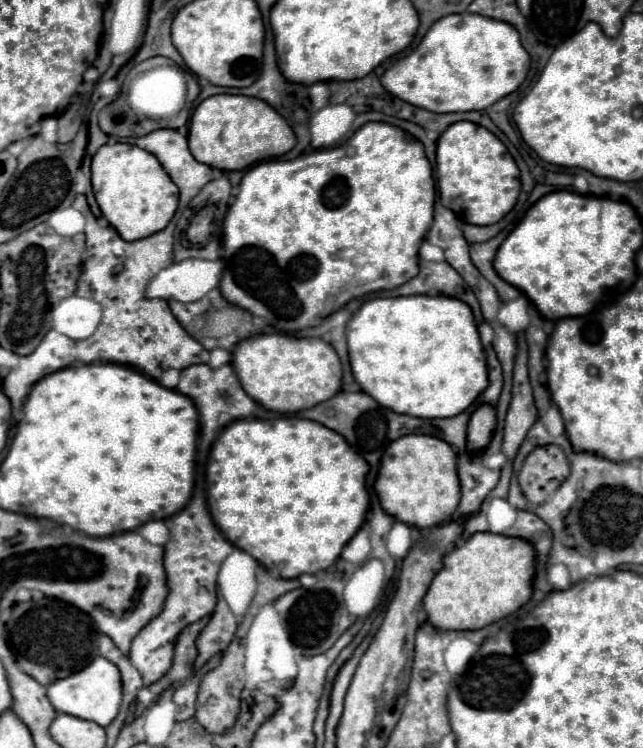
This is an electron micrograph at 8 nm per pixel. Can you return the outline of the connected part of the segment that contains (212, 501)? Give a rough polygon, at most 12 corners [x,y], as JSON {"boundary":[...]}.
{"boundary":[[297,416],[215,440],[209,510],[273,576],[333,566],[367,462]]}

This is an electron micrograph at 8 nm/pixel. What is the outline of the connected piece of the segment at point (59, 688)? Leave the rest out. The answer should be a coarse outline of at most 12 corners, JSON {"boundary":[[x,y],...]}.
{"boundary":[[97,656],[51,684],[57,712],[107,726],[121,704],[119,670]]}

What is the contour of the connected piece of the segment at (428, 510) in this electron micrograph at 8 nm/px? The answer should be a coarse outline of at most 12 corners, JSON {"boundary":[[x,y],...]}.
{"boundary":[[401,436],[373,486],[415,528],[451,520],[457,454],[435,436]]}

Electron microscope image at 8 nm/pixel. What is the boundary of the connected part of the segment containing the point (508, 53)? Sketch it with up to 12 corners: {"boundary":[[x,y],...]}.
{"boundary":[[437,20],[383,74],[429,112],[485,110],[529,54],[511,24]]}

